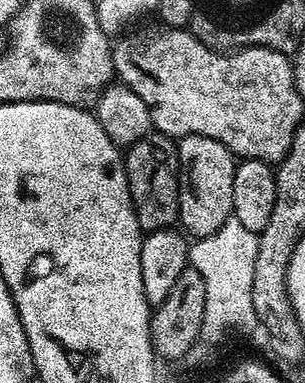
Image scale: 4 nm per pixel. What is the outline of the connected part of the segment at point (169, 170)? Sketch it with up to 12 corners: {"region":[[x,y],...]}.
{"region":[[150,132],[126,147],[139,227],[179,220],[179,152]]}

